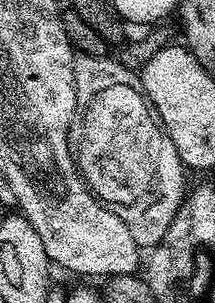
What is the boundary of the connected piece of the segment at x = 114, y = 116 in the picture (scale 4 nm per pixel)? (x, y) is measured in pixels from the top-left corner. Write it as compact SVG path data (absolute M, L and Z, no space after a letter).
M78 54L73 61L73 72L77 110L71 120L71 139L75 144L77 170L81 172L85 186L129 226L137 246L152 249L163 241L187 194L187 168L179 157L179 149L175 149L175 141L171 141L161 126L149 96L138 86L138 76L121 64L117 57Z

